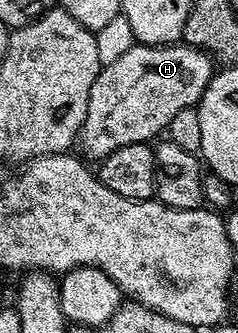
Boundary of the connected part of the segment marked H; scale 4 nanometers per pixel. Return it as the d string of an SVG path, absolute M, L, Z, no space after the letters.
M135 43L119 59L114 59L114 63L103 66L94 79L94 87L90 87L90 103L86 107L86 119L78 138L79 144L81 146L84 144L83 156L93 157L93 162L99 163L106 155L118 151L118 147L126 147L135 141L148 143L153 140L151 137L159 138L167 130L170 119L178 115L178 111L191 109L200 104L213 72L212 58L200 49L194 48L193 45Z

